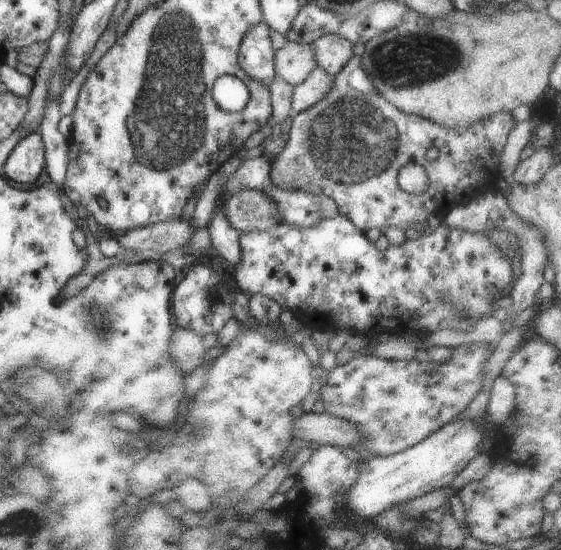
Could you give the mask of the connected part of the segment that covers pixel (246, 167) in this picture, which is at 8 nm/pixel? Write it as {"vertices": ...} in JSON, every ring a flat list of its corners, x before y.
{"vertices":[[260,155,245,159,236,172,227,180,220,197,226,198,245,189,263,190,262,186,270,178,272,158]]}

